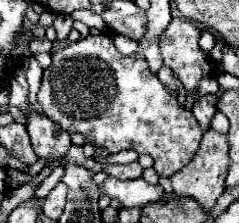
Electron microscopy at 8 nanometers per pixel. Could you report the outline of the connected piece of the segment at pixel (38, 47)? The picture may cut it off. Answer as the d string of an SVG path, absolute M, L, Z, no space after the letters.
M32 36L32 40L29 45L30 56L32 57L39 53L49 52L53 47L53 43L50 40L46 38L40 39L35 36Z

